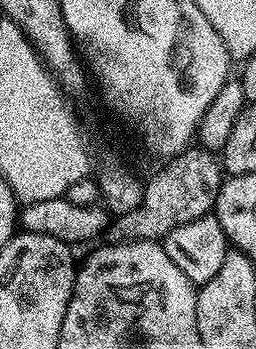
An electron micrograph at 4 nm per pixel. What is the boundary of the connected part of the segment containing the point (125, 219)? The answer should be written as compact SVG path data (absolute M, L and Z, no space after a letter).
M192 145L163 165L166 166L145 182L143 201L139 207L119 214L109 224L106 231L109 244L163 240L174 227L207 216L215 208L224 182L224 171L219 158L211 150Z

